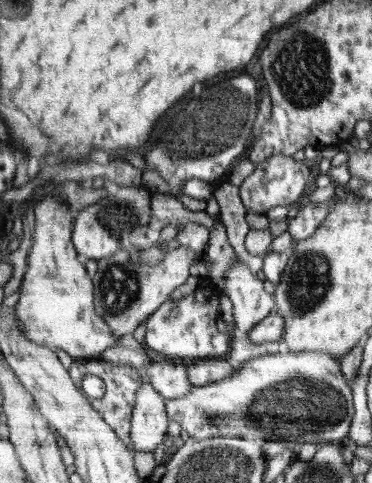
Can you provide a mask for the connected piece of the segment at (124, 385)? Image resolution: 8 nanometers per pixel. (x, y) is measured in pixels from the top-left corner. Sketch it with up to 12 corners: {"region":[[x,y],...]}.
{"region":[[105,359],[76,360],[70,377],[81,388],[87,374],[105,384],[93,407],[119,438],[130,420],[141,370]]}

